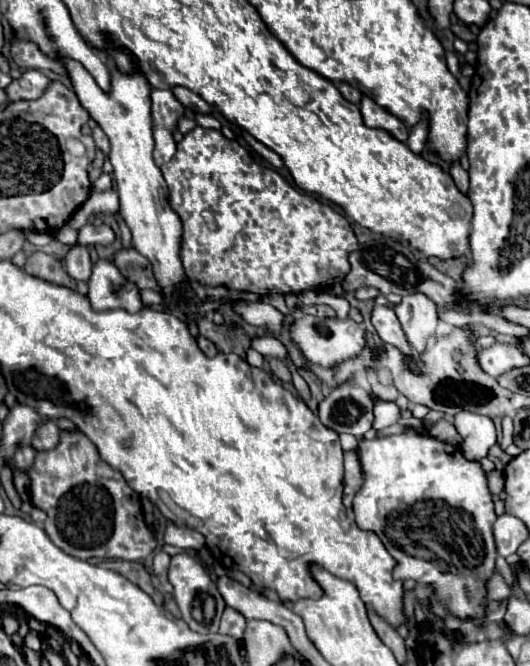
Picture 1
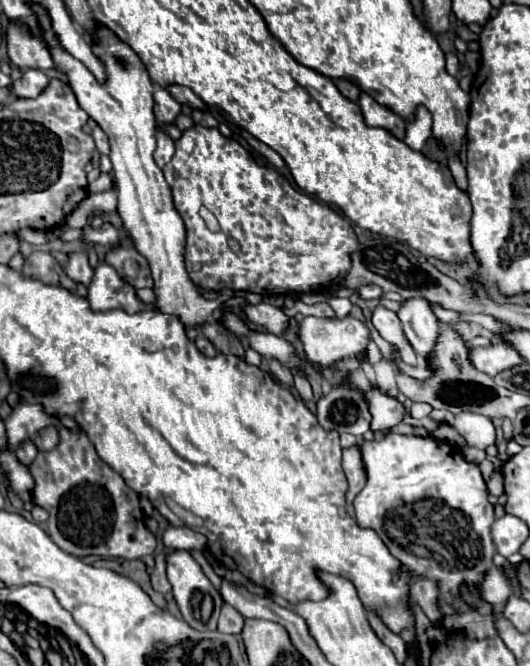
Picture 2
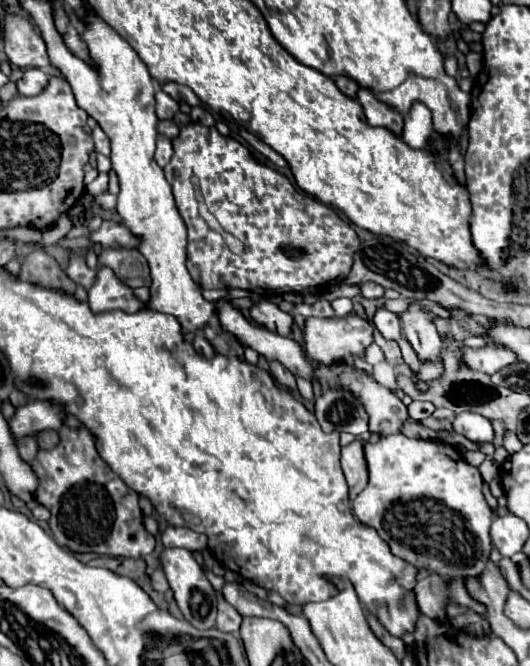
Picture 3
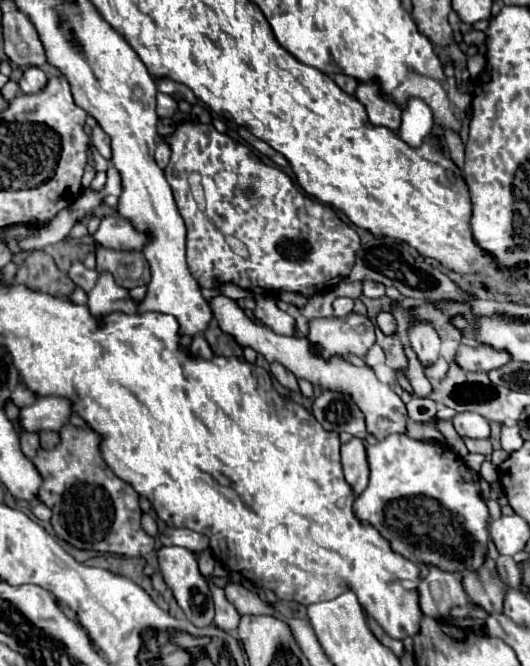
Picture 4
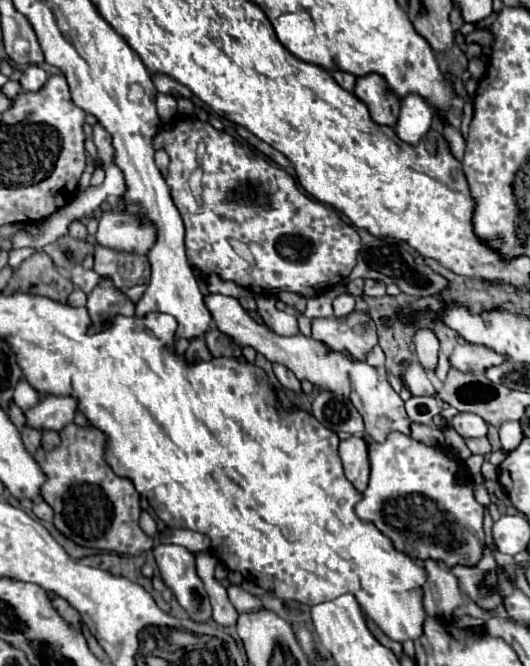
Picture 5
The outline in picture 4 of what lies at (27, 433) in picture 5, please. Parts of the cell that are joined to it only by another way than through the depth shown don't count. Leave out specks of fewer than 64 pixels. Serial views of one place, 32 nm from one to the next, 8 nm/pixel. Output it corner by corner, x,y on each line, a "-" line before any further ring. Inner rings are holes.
22,432
20,434
20,442
22,442
22,450
28,458
34,458
36,456
36,450
40,446
40,438
38,438
38,432

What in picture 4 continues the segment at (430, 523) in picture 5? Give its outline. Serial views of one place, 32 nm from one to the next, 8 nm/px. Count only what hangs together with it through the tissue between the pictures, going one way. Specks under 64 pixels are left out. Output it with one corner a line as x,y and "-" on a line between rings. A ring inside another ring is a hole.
390,434
382,442
368,444
370,482
354,502
354,512
362,522
372,524
390,544
392,550
416,564
434,564
446,572
476,570
486,558
488,508
480,500
478,474
472,472
456,452
442,444
426,444
406,434

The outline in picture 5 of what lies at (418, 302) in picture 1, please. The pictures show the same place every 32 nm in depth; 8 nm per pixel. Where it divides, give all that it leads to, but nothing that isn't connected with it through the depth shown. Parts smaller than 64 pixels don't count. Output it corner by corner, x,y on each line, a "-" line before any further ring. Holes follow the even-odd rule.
418,328
414,332
414,344
416,344
416,352
418,352
418,360
424,366
426,372
434,372
434,368
438,366
438,338
430,328

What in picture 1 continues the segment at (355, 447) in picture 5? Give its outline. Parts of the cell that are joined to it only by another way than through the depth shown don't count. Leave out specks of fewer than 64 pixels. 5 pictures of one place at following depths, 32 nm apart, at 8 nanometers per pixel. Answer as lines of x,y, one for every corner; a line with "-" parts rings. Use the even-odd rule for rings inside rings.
350,450
344,452
344,506
352,506
352,498
362,488
362,466
358,464
358,452

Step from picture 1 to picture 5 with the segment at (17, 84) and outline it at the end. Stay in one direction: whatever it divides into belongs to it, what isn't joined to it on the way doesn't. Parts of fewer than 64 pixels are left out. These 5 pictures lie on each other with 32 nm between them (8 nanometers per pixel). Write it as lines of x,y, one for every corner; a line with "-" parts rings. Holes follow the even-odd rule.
32,64
32,66
28,66
28,68
24,70
24,74
22,74
22,78
20,78
20,84
22,84
24,90
36,92
36,90
40,90
40,88
44,86
46,80
48,80
48,74
46,74
40,66

